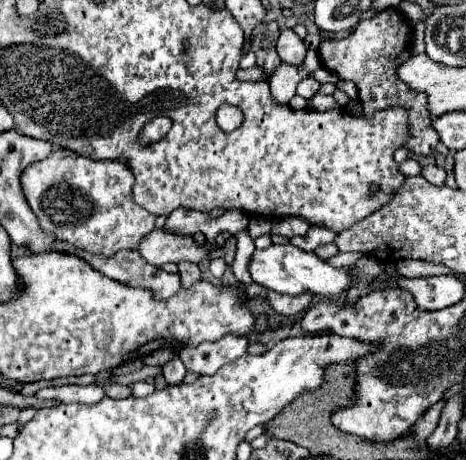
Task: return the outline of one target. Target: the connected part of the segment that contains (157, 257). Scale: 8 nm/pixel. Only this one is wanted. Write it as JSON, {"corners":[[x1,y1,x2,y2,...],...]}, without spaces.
{"corners":[[155,229,141,239,137,251,147,263,159,267,165,263,181,263,181,261,199,263,209,253,209,245,205,243,205,247,201,247,193,241,193,237,179,239,177,235,167,235,167,231]]}

